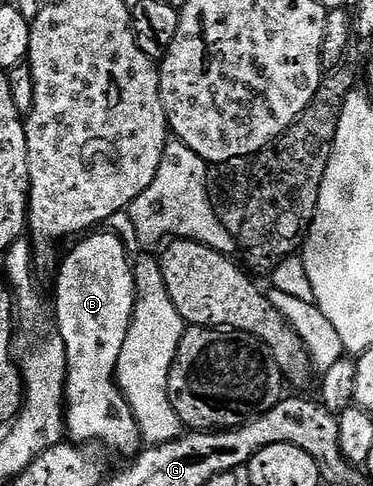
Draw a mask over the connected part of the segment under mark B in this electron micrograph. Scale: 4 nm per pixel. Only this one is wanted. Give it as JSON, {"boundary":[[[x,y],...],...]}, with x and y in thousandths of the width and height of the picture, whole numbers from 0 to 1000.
{"boundary":[[[282,473],[209,492],[174,535],[169,527],[147,562],[147,673],[174,706],[174,877],[193,912],[209,918],[295,914],[346,942],[383,912],[362,852],[308,776],[319,720],[330,720],[330,704],[340,704],[367,591],[357,578],[357,543],[335,529],[332,498],[303,477],[271,475]]]}

